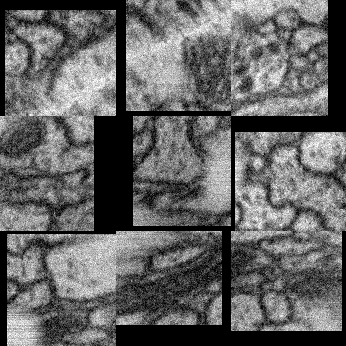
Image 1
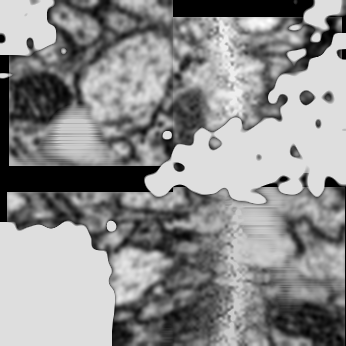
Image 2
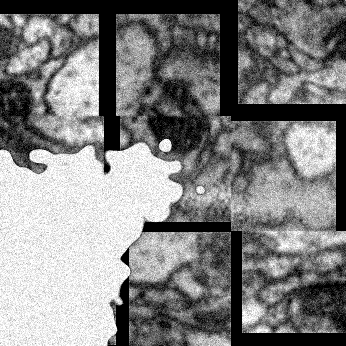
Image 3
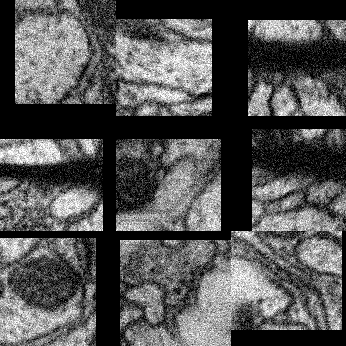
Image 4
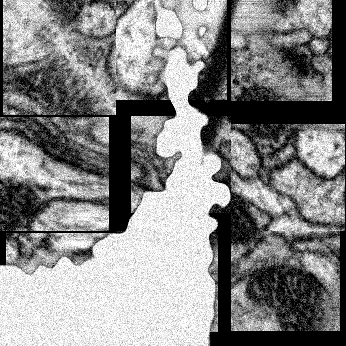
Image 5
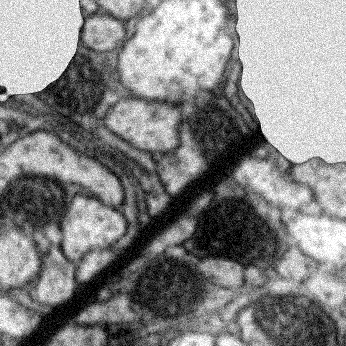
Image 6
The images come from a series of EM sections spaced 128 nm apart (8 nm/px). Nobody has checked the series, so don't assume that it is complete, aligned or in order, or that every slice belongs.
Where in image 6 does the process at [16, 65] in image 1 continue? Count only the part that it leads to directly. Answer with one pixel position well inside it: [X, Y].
[100, 33]

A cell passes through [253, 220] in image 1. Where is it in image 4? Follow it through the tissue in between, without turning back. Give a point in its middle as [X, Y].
[296, 30]

